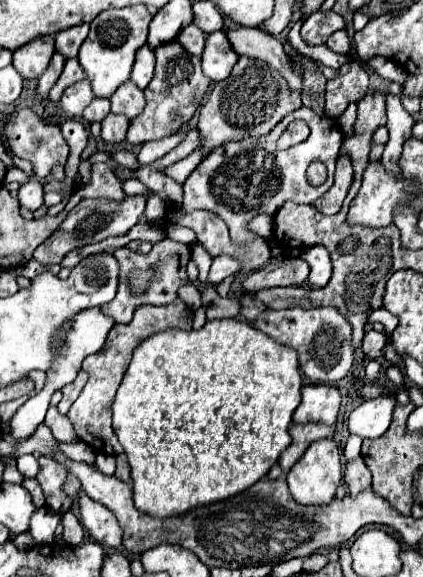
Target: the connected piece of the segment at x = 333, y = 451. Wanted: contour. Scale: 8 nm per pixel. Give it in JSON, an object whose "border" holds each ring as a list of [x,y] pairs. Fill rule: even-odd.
{"border":[[[316,440],[308,446],[304,456],[288,472],[290,494],[298,504],[328,504],[336,496],[336,488],[342,482],[340,450],[334,440]]]}

